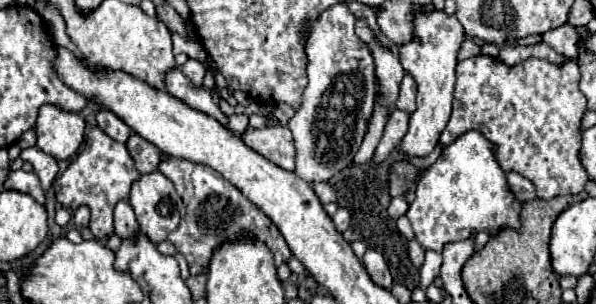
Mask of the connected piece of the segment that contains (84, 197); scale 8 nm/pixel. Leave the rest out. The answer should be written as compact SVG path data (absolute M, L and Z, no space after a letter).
M94 126L88 136L86 136L86 142L84 142L84 148L82 152L70 162L70 166L56 178L56 184L54 184L54 192L56 192L56 200L64 206L64 208L70 208L70 210L76 210L78 206L88 206L92 216L90 216L90 230L96 238L110 238L114 234L114 224L112 224L112 212L114 212L114 206L120 202L120 200L126 200L128 198L128 192L130 192L130 186L140 178L140 172L136 170L134 166L134 160L132 156L128 154L128 148L126 144L122 142L116 142L112 140L104 130L100 130L98 126Z

